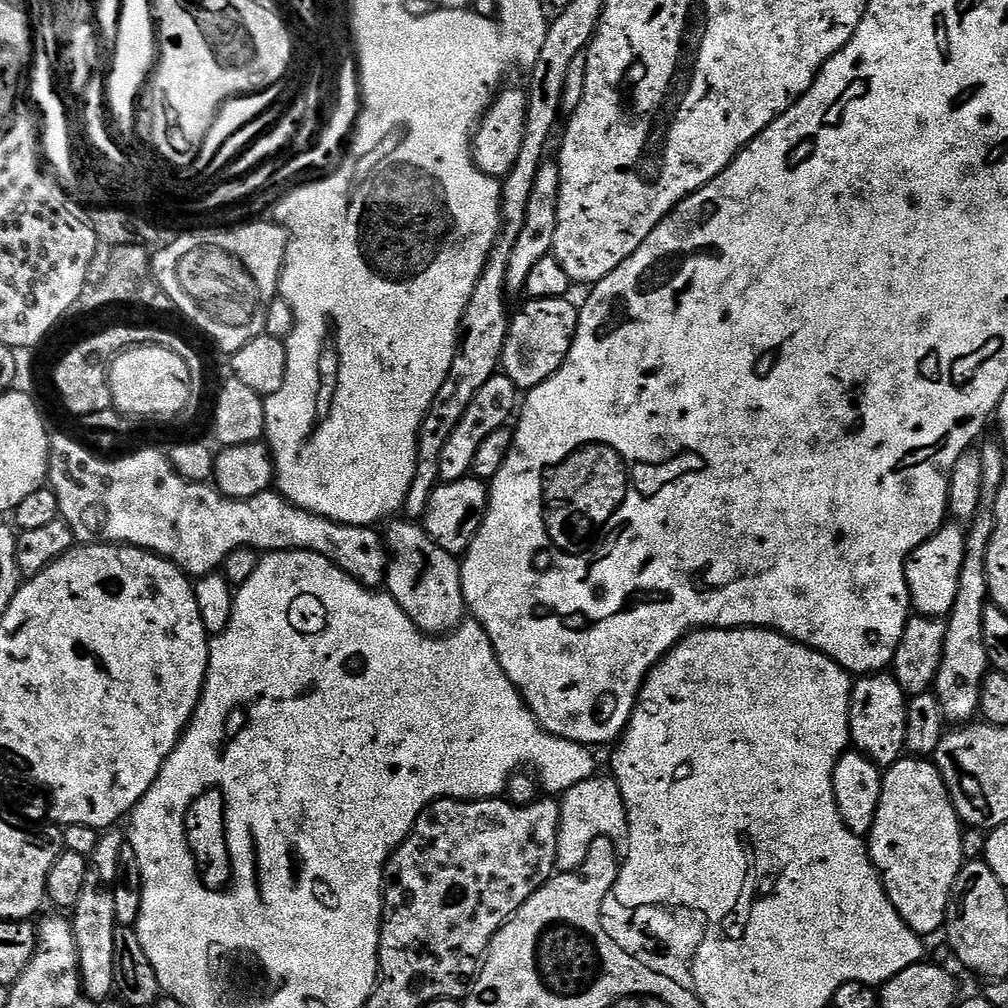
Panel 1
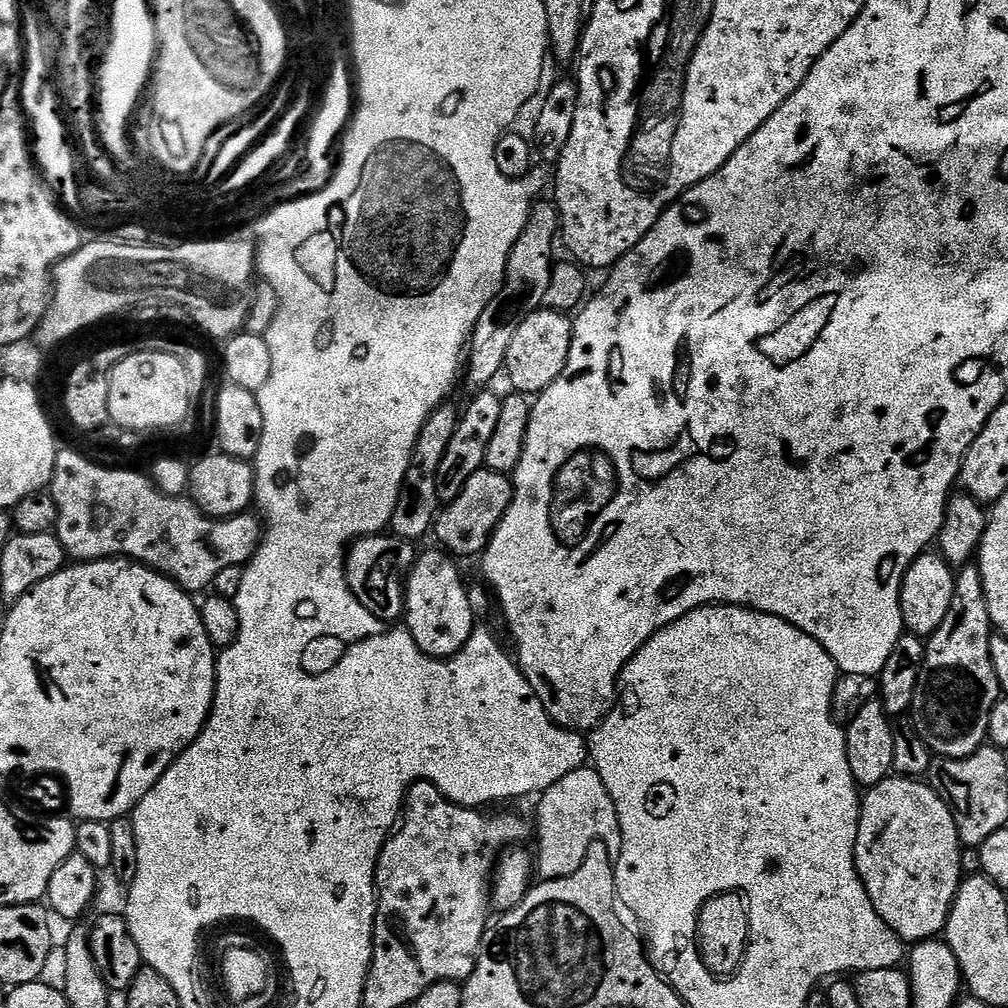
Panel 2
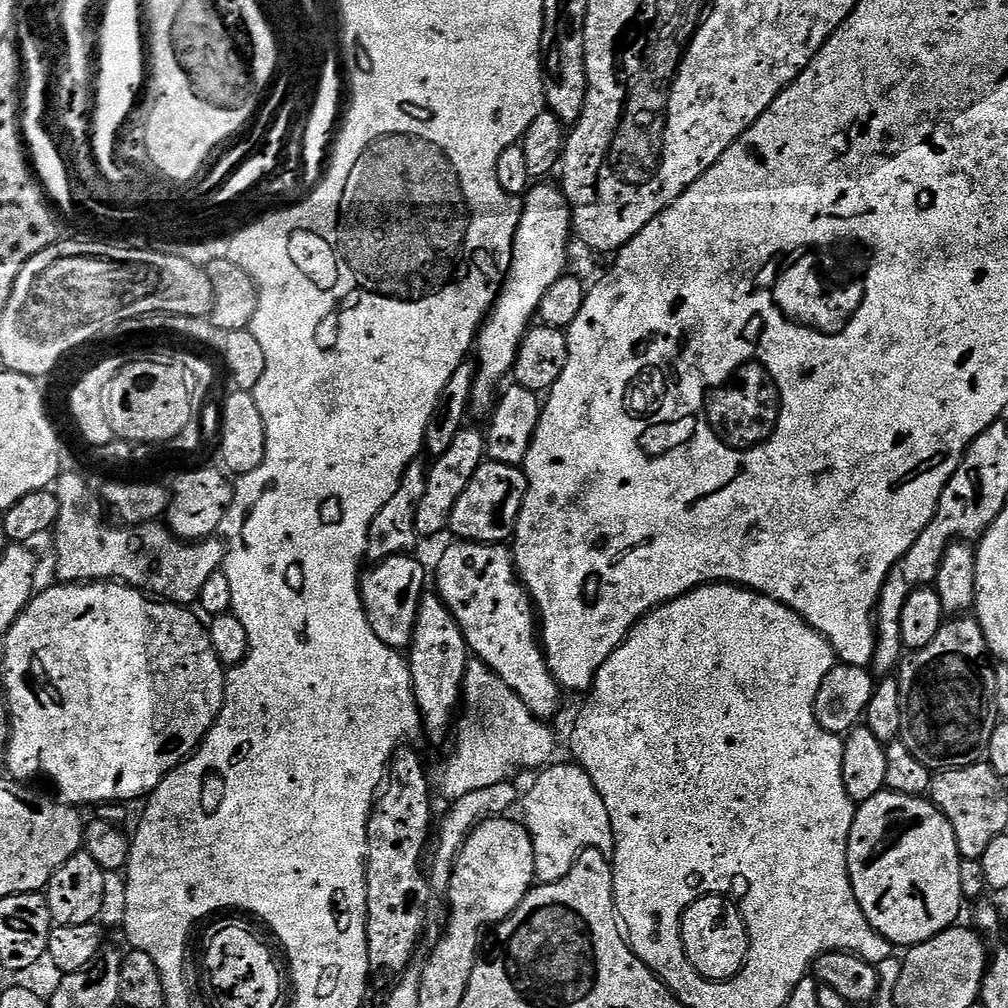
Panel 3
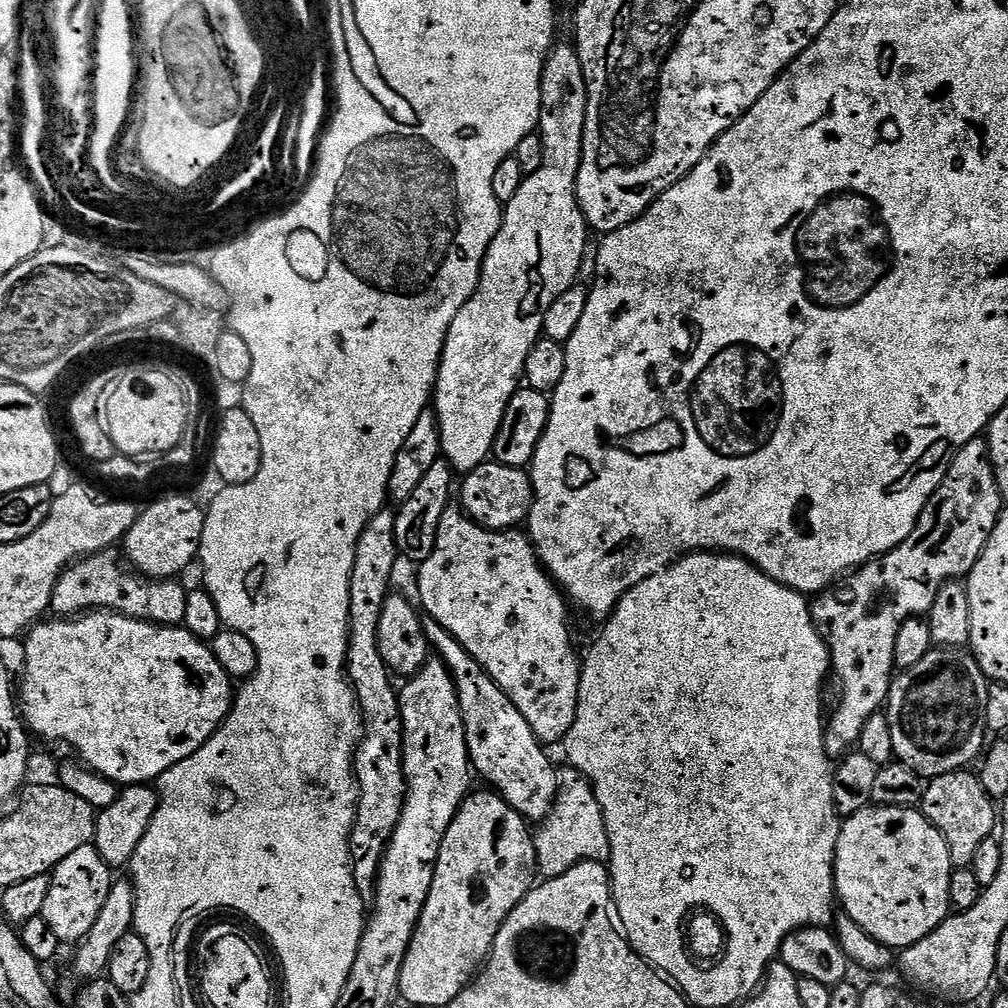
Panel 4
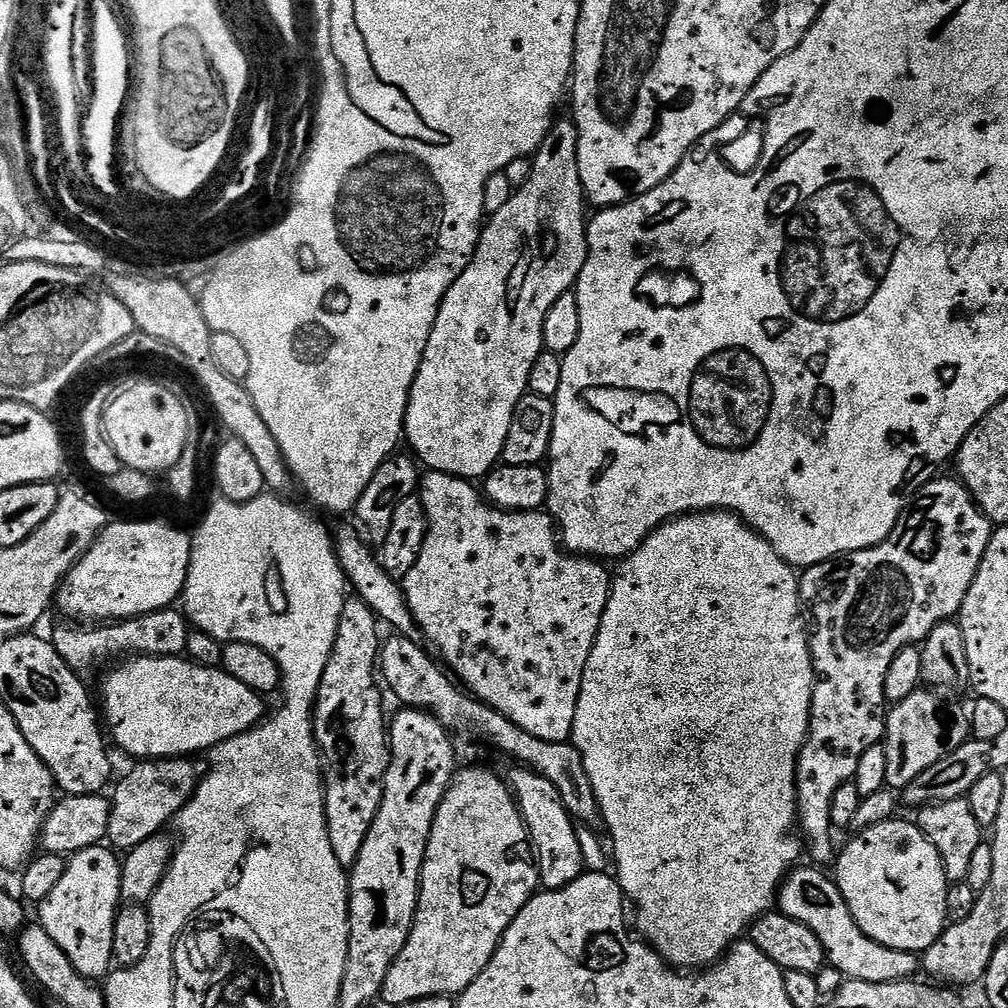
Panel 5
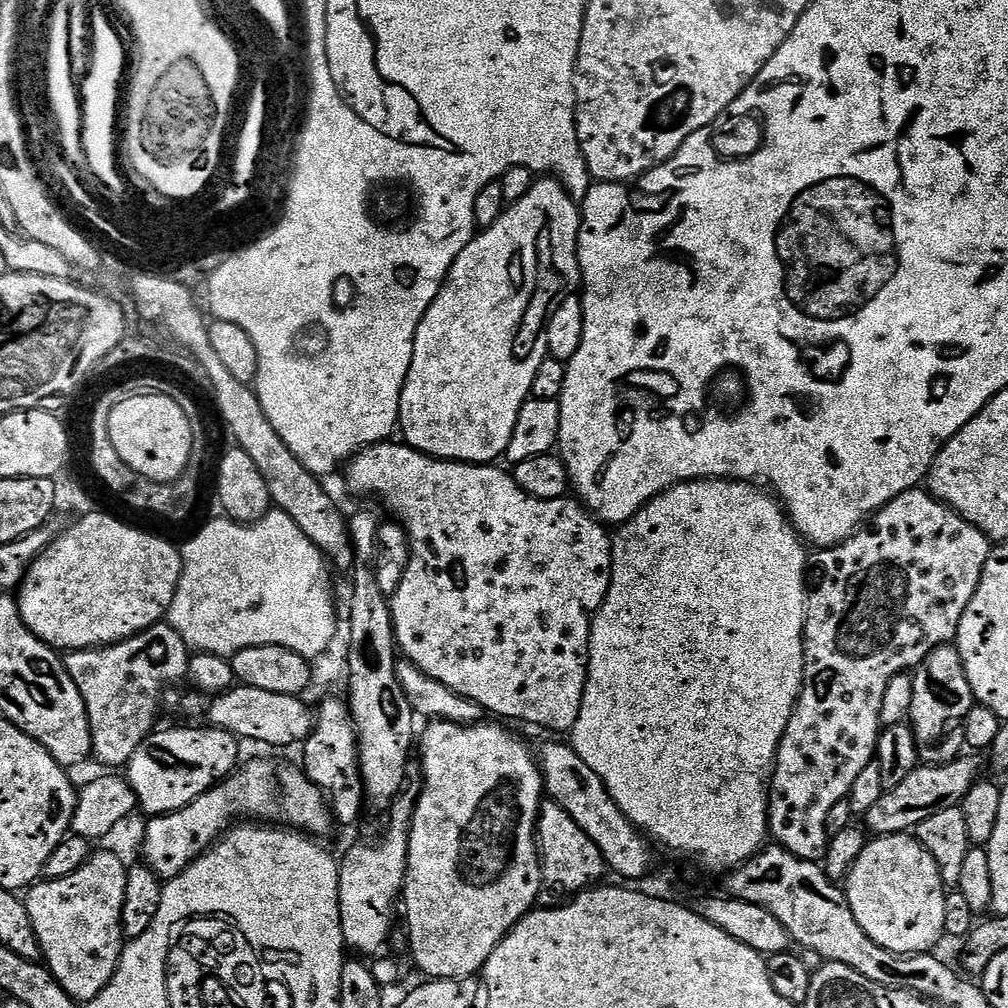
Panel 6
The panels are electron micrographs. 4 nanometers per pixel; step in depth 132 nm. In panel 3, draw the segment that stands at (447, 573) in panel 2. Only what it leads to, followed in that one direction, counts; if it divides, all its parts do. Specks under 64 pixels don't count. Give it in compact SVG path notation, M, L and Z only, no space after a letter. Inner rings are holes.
M425 594L420 598L418 618L414 626L412 642L406 652L408 669L412 675L412 689L416 708L420 711L423 731L440 736L454 724L452 711L462 704L464 675L468 673L470 649L458 622L450 610L440 601L439 595ZM432 595L432 596L431 596ZM452 724L452 725L451 725Z

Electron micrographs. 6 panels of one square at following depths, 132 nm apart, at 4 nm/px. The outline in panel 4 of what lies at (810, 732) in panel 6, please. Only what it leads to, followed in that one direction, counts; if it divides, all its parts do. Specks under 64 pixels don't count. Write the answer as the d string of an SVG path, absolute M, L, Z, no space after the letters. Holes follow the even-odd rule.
M980 438L971 440L966 446L962 446L962 450L956 452L946 478L940 483L938 490L934 490L930 502L926 502L910 535L894 551L885 556L877 556L867 564L861 564L847 578L819 593L811 601L812 621L816 623L816 629L820 631L820 637L828 648L831 675L836 675L836 680L840 683L840 701L837 702L832 716L830 712L827 717L824 729L824 745L829 756L843 757L859 745L862 726L866 726L872 715L885 707L888 691L892 688L894 638L898 630L908 620L927 617L928 611L934 606L934 598L938 598L938 590L942 590L944 584L967 577L978 562L1001 511L1000 491L992 469L992 459L988 456L987 443Z

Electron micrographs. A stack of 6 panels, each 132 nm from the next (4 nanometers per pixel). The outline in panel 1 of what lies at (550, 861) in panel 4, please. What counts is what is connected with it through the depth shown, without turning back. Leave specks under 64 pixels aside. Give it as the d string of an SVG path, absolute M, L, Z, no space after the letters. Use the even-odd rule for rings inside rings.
M597 774L578 786L570 786L560 797L560 825L558 826L558 850L556 851L556 872L576 872L590 846L605 836L614 842L617 853L628 851L628 815L622 798L622 790L611 775Z

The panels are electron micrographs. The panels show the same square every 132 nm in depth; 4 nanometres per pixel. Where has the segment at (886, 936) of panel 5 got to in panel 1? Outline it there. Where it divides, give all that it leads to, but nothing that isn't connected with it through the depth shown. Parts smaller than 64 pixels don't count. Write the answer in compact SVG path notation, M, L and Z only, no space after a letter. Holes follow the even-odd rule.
M901 758L883 773L881 798L878 801L877 816L866 835L868 857L874 862L884 882L884 889L894 902L894 910L922 938L929 938L943 929L948 914L948 901L952 899L952 887L966 861L962 854L964 828L960 815L948 793L942 774L935 763L928 758Z

